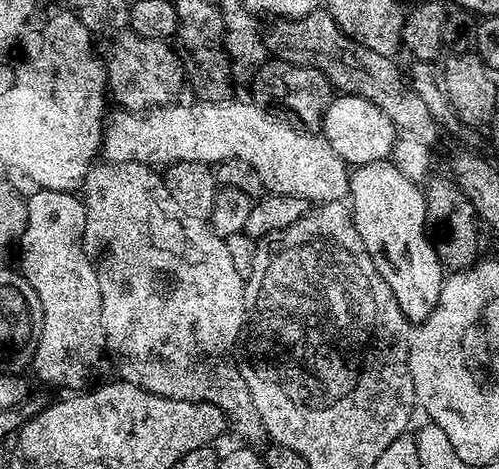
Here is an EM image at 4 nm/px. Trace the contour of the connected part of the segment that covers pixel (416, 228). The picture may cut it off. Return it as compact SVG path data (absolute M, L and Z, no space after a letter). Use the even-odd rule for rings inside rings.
M392 161L372 162L350 173L348 201L359 240L363 240L363 248L367 248L379 276L387 280L387 288L391 288L406 321L425 322L439 300L443 267L427 237L422 187L403 176Z

